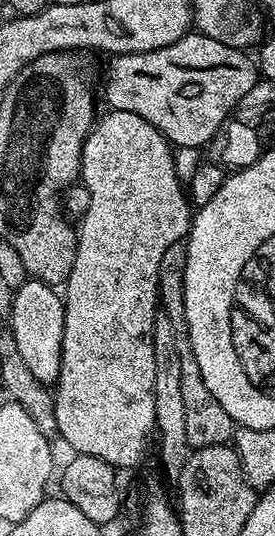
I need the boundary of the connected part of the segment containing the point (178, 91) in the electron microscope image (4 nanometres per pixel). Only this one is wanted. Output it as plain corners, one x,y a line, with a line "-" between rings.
195,30
178,38
178,42
162,46
153,52
125,52
109,59
112,61
108,64
108,77
104,80
107,107
117,112
138,114
138,118
146,118
146,122
150,122
150,126
158,129
168,143
177,149
203,149
214,138
214,134
225,127
224,119
239,109
242,98
250,94
257,82
258,64
248,55
247,51
226,46

